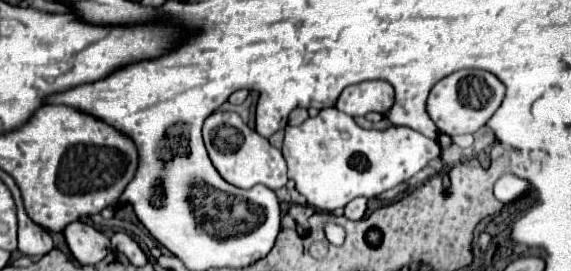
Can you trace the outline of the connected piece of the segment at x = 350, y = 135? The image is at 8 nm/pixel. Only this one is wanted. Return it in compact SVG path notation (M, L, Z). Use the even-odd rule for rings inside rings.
M325 108L315 118L309 118L301 126L285 126L285 142L283 142L283 156L289 166L289 178L295 180L295 188L307 198L309 206L315 210L333 212L337 208L347 206L357 196L375 198L381 192L395 188L397 184L409 180L417 172L421 172L433 158L441 154L441 146L435 140L405 128L395 126L389 130L365 130L357 126L357 122L339 112L337 108Z

